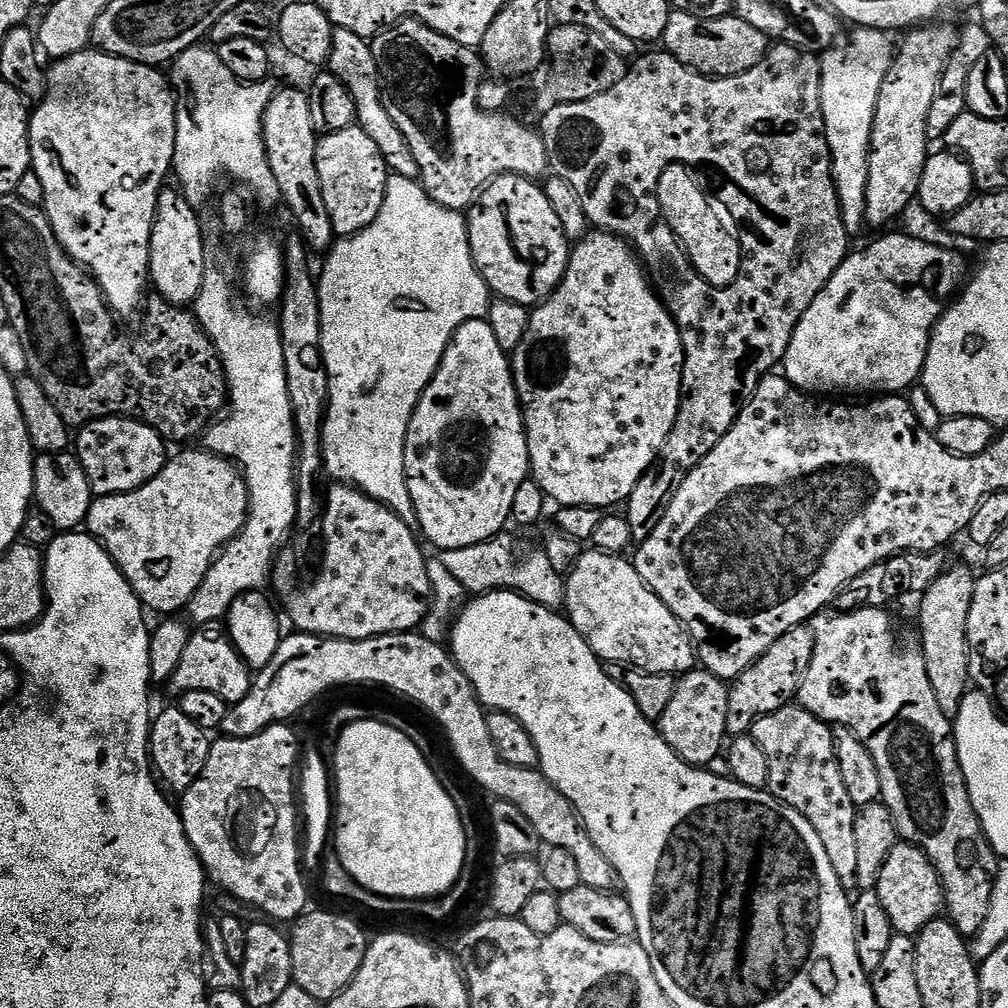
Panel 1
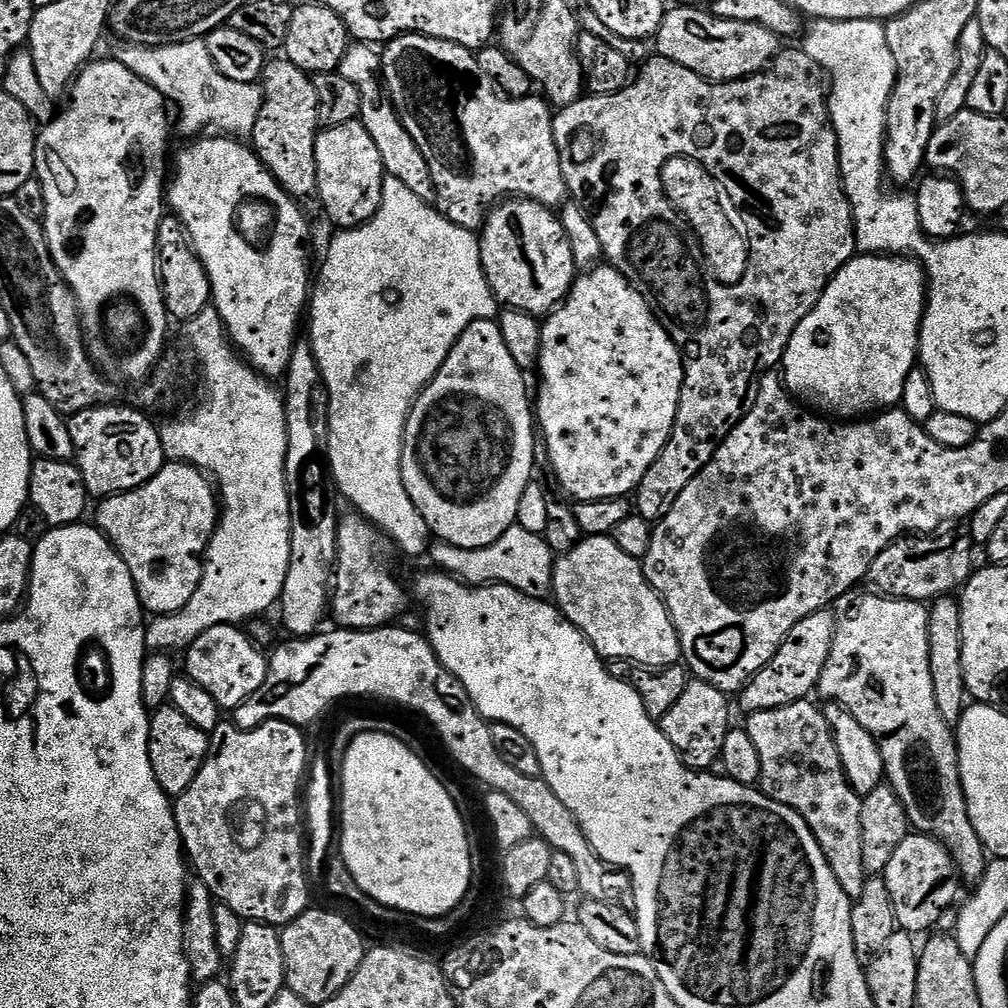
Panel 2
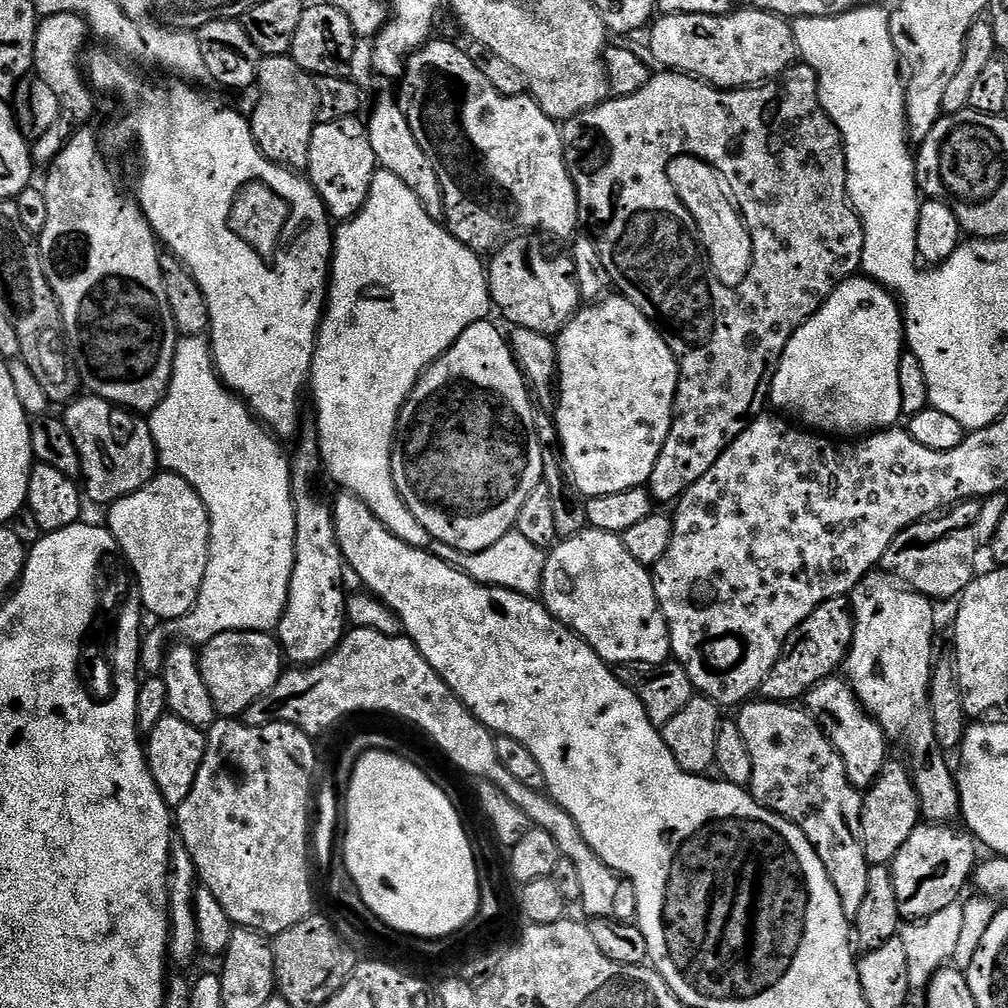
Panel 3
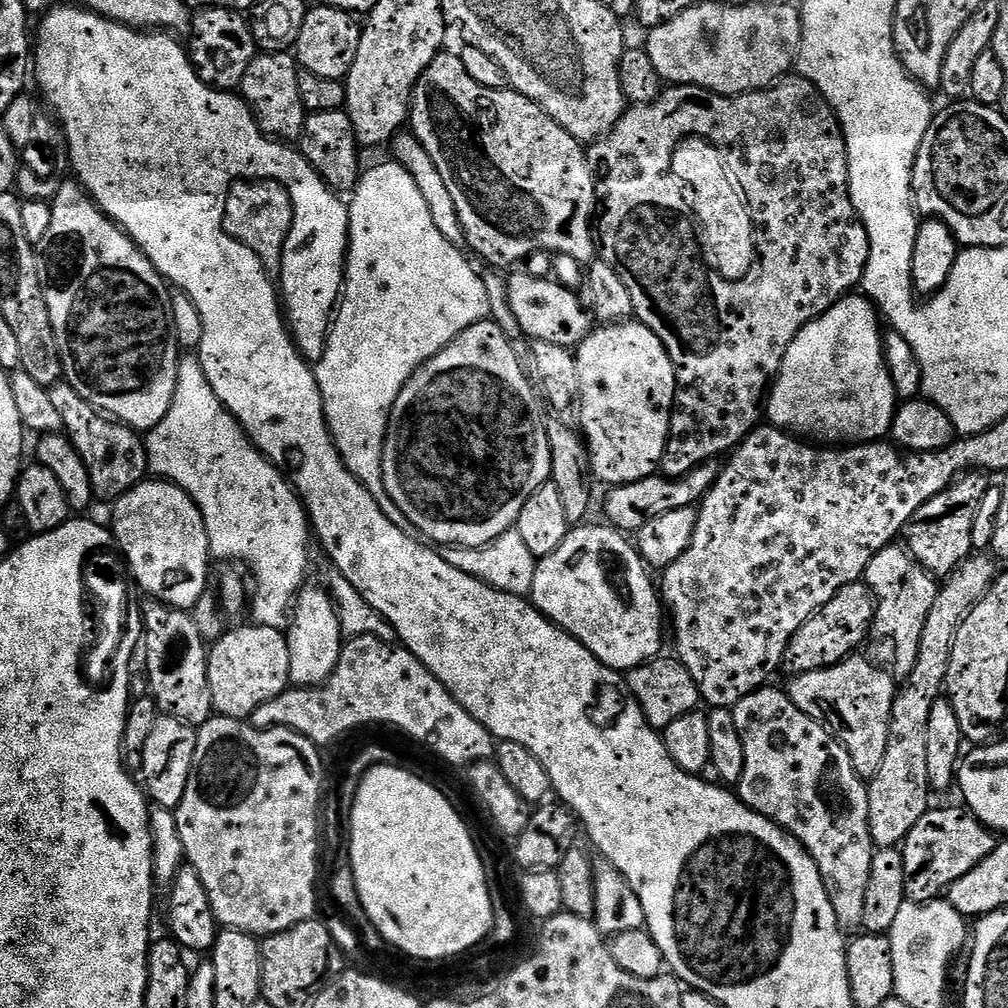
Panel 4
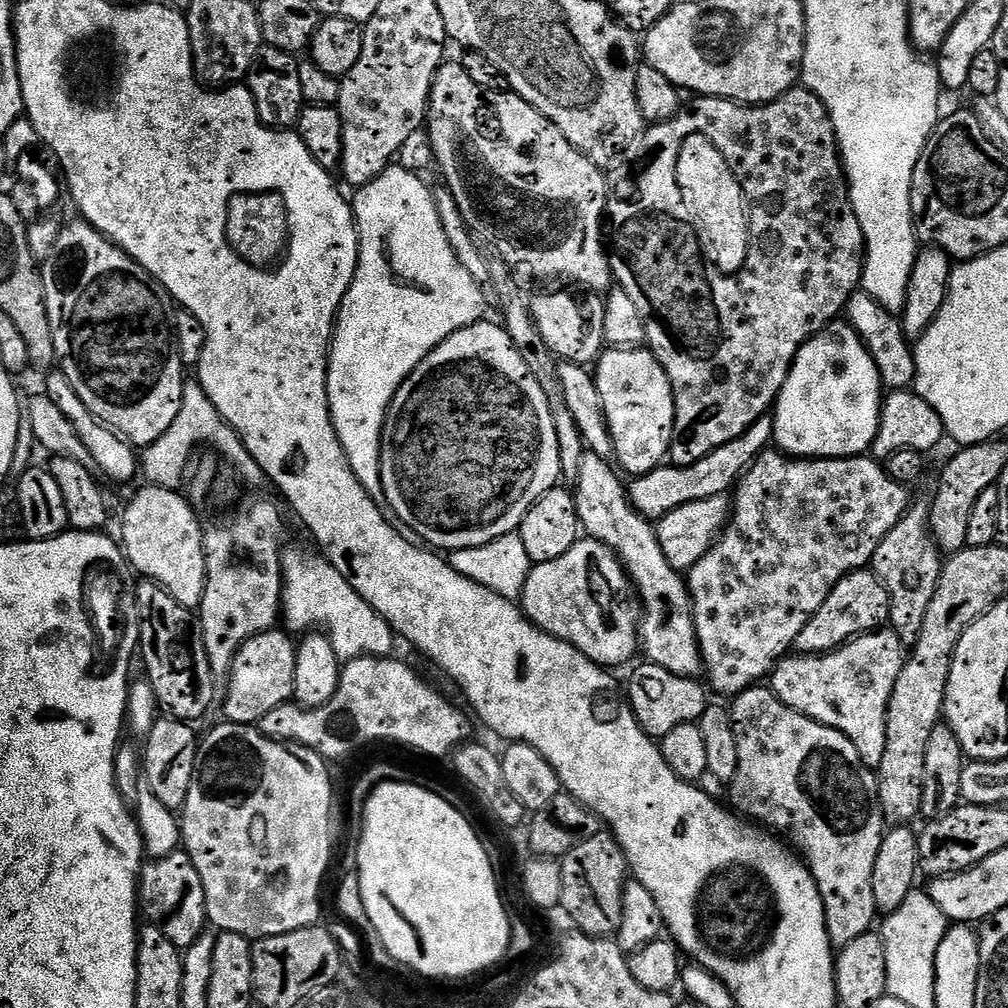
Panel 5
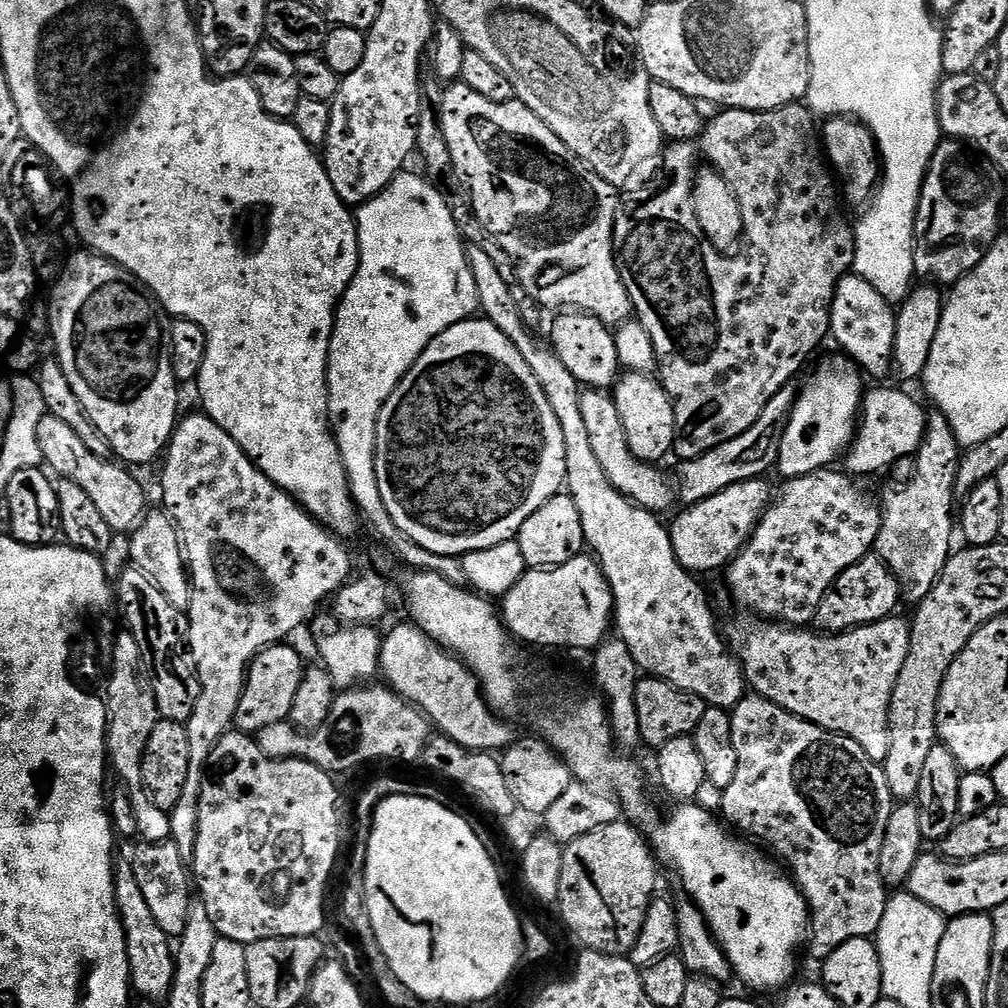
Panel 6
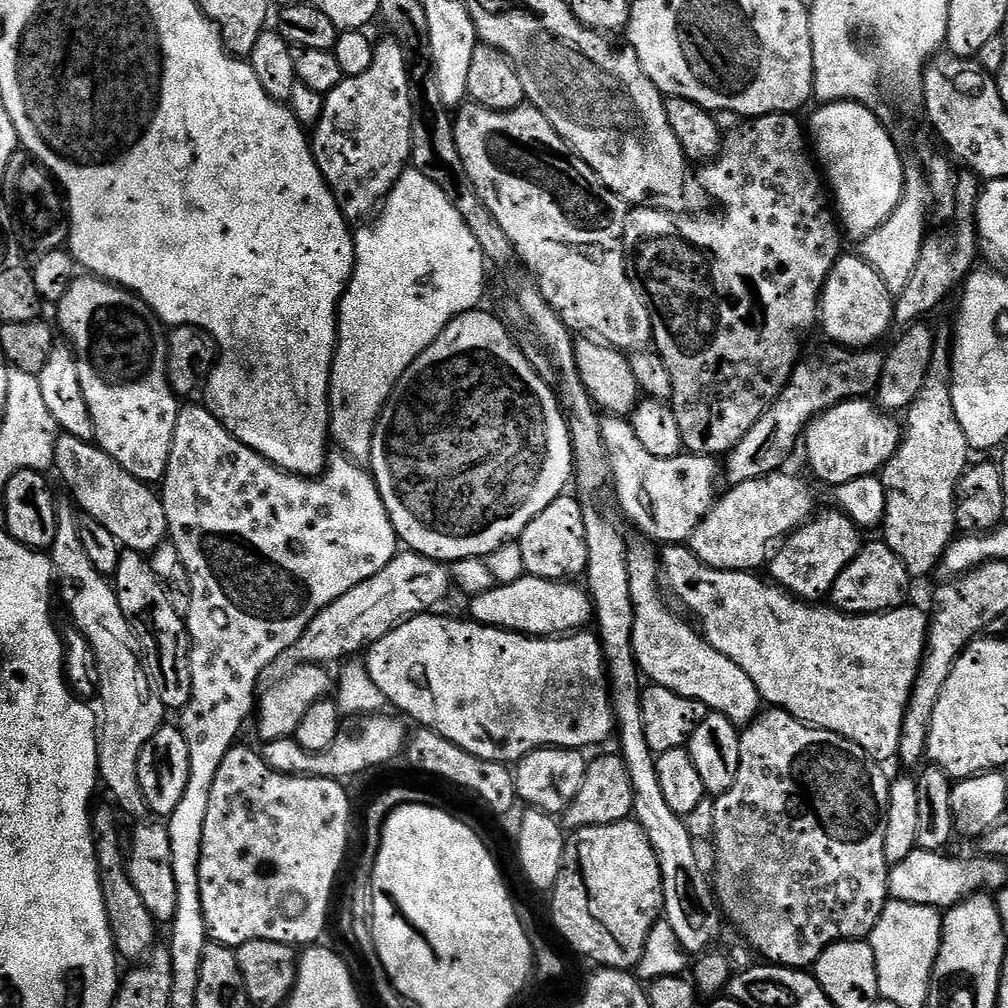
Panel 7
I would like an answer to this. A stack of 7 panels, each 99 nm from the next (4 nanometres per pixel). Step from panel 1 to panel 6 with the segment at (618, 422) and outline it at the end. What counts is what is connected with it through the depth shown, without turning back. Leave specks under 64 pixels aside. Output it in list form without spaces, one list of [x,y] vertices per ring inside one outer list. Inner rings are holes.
[[[625,371],[614,385],[614,399],[618,418],[622,418],[622,430],[626,430],[626,442],[630,442],[630,450],[638,459],[656,464],[667,452],[675,449],[676,423],[672,399],[655,375]]]

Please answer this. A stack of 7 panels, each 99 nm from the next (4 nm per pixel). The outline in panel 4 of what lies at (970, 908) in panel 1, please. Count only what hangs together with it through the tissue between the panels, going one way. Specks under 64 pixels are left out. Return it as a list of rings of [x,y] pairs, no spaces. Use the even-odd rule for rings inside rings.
[[[889,546],[874,554],[862,580],[876,596],[875,635],[892,640],[892,656],[896,659],[894,672],[897,677],[903,678],[914,670],[918,642],[922,642],[922,626],[926,626],[926,618],[930,618],[930,610],[934,607],[938,580],[908,553],[907,547],[896,547]]]

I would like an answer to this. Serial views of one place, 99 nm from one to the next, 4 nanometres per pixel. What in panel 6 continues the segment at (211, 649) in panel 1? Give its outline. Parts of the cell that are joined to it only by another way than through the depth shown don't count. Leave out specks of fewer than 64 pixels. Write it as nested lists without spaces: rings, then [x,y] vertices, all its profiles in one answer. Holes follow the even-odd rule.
[[[288,642],[274,644],[252,659],[248,677],[244,679],[244,693],[238,702],[235,731],[255,734],[266,730],[266,726],[274,726],[274,722],[282,722],[291,717],[294,698],[298,698],[298,686],[304,677],[306,663],[290,645]]]

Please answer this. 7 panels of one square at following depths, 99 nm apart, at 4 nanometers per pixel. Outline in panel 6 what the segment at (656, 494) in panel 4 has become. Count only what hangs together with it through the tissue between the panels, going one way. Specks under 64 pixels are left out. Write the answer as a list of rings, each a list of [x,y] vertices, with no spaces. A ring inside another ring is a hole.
[[[795,383],[782,386],[770,402],[766,402],[766,410],[758,414],[758,422],[746,430],[746,434],[738,434],[738,438],[730,438],[730,442],[722,442],[722,446],[714,446],[706,454],[693,460],[683,461],[679,466],[678,496],[685,505],[697,504],[714,494],[726,491],[738,482],[746,482],[763,477],[777,467],[780,451],[782,450],[782,434],[788,425],[792,407],[798,395]]]

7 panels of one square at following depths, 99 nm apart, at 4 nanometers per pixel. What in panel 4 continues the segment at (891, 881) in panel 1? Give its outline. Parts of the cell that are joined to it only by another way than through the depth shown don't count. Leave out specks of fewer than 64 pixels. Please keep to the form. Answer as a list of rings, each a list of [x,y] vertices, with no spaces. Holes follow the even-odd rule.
[[[929,807],[928,812],[918,818],[914,830],[910,830],[902,845],[907,899],[919,904],[941,899],[949,886],[958,882],[962,874],[970,874],[970,870],[974,870],[982,858],[996,849],[997,843],[997,833],[987,828],[967,807]]]

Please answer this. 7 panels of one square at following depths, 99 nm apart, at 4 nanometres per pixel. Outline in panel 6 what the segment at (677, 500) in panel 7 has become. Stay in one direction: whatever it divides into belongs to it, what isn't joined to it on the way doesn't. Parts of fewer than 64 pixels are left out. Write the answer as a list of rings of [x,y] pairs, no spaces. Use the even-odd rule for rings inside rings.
[[[588,388],[580,393],[580,405],[582,406],[582,418],[586,421],[586,430],[590,433],[590,447],[594,449],[594,455],[598,457],[598,463],[602,470],[606,470],[606,478],[619,492],[637,504],[639,508],[645,508],[648,512],[665,514],[672,508],[672,503],[677,503],[678,488],[675,483],[668,481],[666,473],[656,464],[648,464],[644,460],[638,459],[630,450],[630,442],[626,442],[626,430],[622,430],[622,418],[618,418],[618,406],[615,399],[607,391],[598,388]]]

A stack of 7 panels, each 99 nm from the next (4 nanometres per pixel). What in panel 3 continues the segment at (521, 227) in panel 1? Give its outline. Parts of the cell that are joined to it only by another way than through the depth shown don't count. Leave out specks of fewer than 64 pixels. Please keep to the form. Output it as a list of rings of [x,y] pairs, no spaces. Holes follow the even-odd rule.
[[[516,234],[511,238],[505,239],[495,249],[494,255],[491,257],[493,260],[489,264],[487,261],[486,264],[488,294],[495,311],[497,308],[509,320],[509,325],[525,328],[526,330],[558,334],[571,322],[573,316],[582,307],[574,262],[571,255],[568,254],[564,254],[564,256],[547,256],[544,253],[543,246],[535,238],[537,239],[532,234]]]

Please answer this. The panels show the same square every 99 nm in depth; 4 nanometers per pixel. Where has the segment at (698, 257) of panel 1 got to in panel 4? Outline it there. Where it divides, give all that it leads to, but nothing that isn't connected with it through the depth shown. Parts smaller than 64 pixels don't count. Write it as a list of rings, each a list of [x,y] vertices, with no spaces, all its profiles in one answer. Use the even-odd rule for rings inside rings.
[[[689,136],[682,140],[672,155],[672,175],[686,189],[690,197],[690,211],[698,225],[698,239],[704,263],[712,269],[721,280],[741,280],[749,274],[751,264],[756,258],[756,225],[751,220],[751,210],[747,201],[741,196],[735,180],[728,172],[725,153],[700,136]]]

